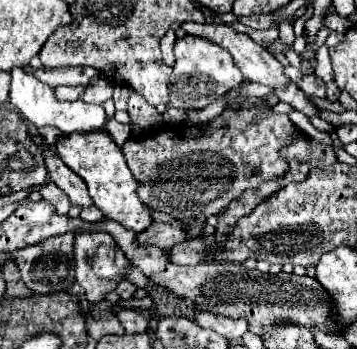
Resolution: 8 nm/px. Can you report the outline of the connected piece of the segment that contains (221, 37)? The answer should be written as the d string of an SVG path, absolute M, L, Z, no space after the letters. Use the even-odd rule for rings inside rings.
M184 22L182 26L184 26L184 30L186 30L188 34L200 34L202 38L208 38L208 40L220 44L222 48L226 48L226 50L234 56L236 66L240 68L242 76L244 76L248 82L260 82L260 84L266 84L266 86L276 88L276 96L278 96L282 102L292 104L296 110L304 112L308 118L316 114L316 106L310 104L310 100L306 98L306 94L282 74L282 64L280 64L266 48L258 46L250 36L236 32L234 28L230 28L230 26L226 26L226 24L214 24L214 22L204 22L204 24L200 24L200 22Z

